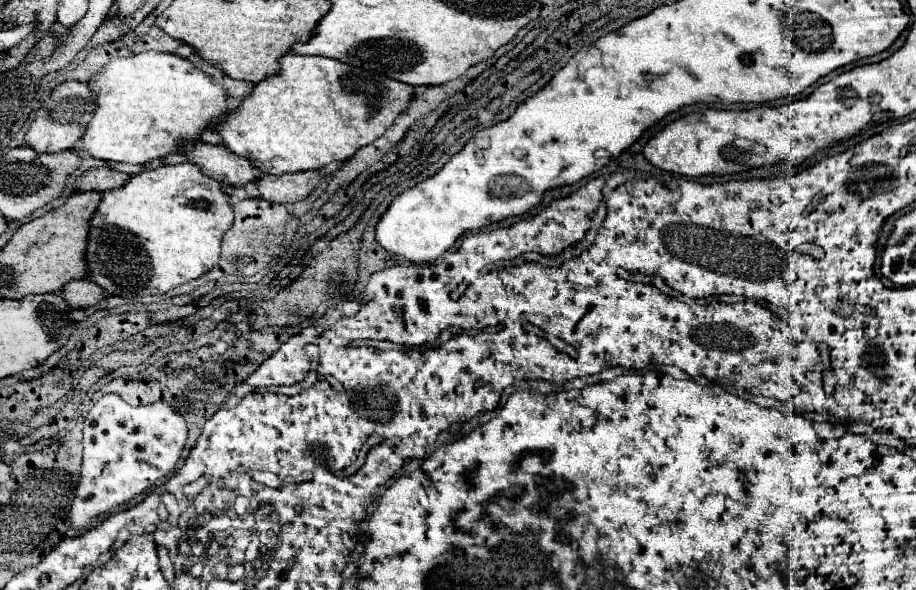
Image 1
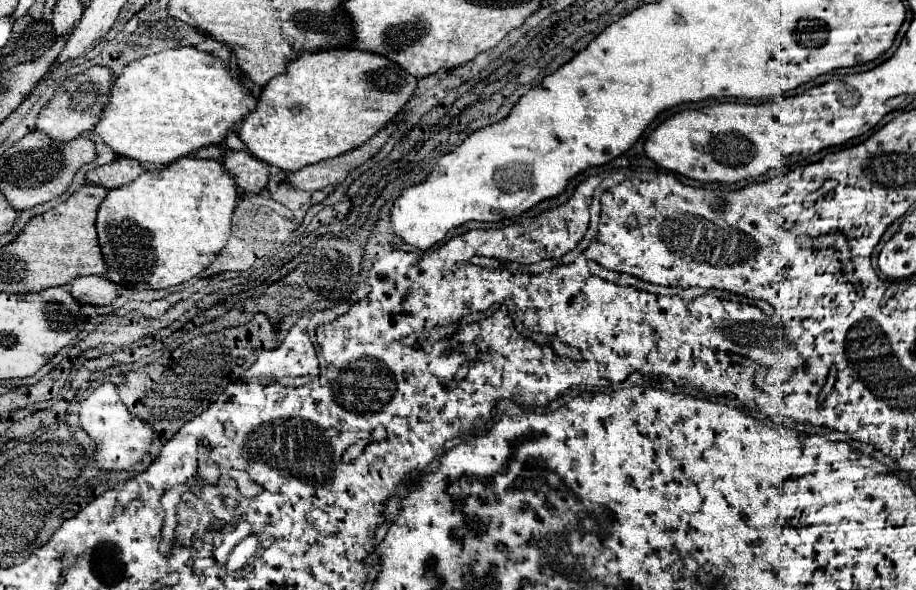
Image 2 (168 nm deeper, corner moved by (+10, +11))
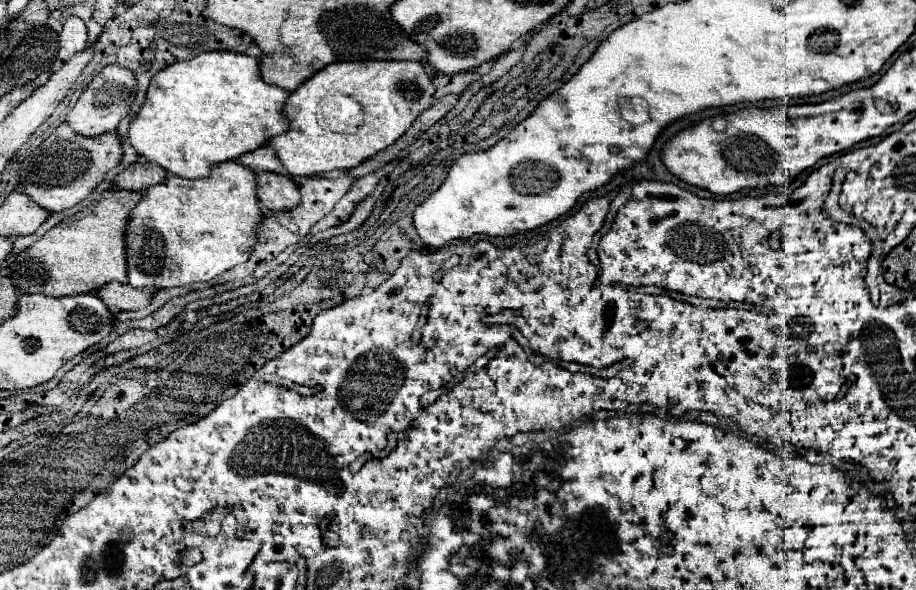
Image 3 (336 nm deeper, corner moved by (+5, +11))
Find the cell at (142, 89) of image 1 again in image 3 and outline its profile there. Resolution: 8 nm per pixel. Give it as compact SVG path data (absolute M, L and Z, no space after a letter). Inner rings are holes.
M200 52L194 60L178 60L156 72L146 90L146 100L140 112L130 120L128 138L132 148L148 162L160 164L166 172L180 178L202 178L208 176L210 166L256 150L266 144L270 136L282 134L290 128L282 114L282 106L288 92L278 86L268 86L260 78L260 60L240 52Z

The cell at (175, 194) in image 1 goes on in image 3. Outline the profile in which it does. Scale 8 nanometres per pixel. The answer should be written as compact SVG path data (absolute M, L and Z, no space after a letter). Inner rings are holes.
M224 162L212 168L210 176L184 180L168 176L160 184L148 188L138 206L130 212L126 224L126 268L128 284L136 288L176 288L192 282L208 282L224 270L248 260L252 246L256 244L256 224L260 224L262 212L256 198L254 172L240 162Z

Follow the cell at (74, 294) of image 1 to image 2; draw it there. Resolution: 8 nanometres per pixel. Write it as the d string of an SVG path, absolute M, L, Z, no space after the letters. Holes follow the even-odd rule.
M81 276L67 288L81 304L107 306L117 298L117 286L107 276Z

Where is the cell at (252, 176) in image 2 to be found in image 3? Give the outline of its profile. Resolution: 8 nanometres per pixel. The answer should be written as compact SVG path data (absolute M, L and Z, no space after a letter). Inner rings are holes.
M256 172L256 194L268 210L290 210L300 202L298 186L290 176L274 172Z

